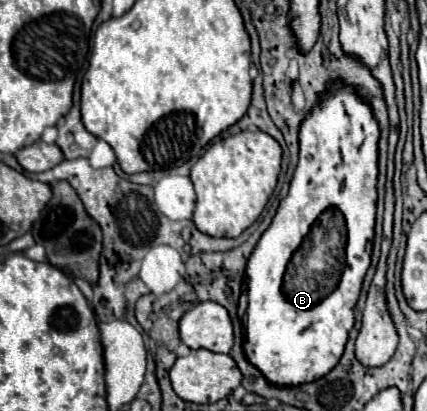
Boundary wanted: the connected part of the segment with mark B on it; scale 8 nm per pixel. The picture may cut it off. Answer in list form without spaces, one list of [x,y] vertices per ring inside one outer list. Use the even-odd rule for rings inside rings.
[[[339,81],[329,87],[329,91],[321,97],[321,103],[307,115],[299,129],[299,163],[289,193],[281,201],[269,229],[261,235],[247,261],[239,297],[239,319],[245,323],[243,353],[271,385],[289,387],[317,381],[317,377],[325,377],[325,373],[329,373],[329,369],[333,369],[333,365],[341,359],[349,329],[353,329],[355,323],[353,309],[361,293],[361,283],[371,263],[377,201],[377,139],[379,127],[371,107],[355,93],[353,87],[341,85]],[[327,209],[339,211],[345,219],[343,253],[323,253],[323,261],[307,263],[305,257],[297,257],[299,247],[309,235],[313,223]]]

